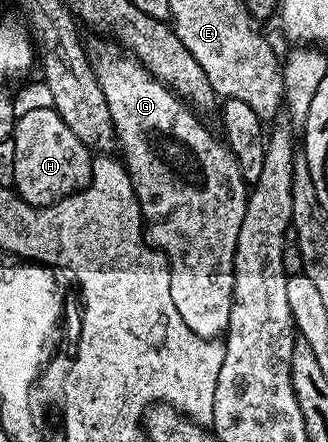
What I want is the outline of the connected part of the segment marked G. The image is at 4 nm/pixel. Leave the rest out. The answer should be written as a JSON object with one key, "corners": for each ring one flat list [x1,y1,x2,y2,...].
{"corners":[[107,43,96,44,93,48,91,45,90,67,96,73,96,81,102,88,114,122,118,152,140,203,146,239,168,260,170,298,174,298,182,322,204,340,223,337,230,322,234,290,232,259,238,246,238,230,242,230,242,218,246,214,249,185,245,184,242,170,238,170,238,162,228,145,196,117,199,115,192,105,161,80,155,80,135,56,121,50,115,43]]}

